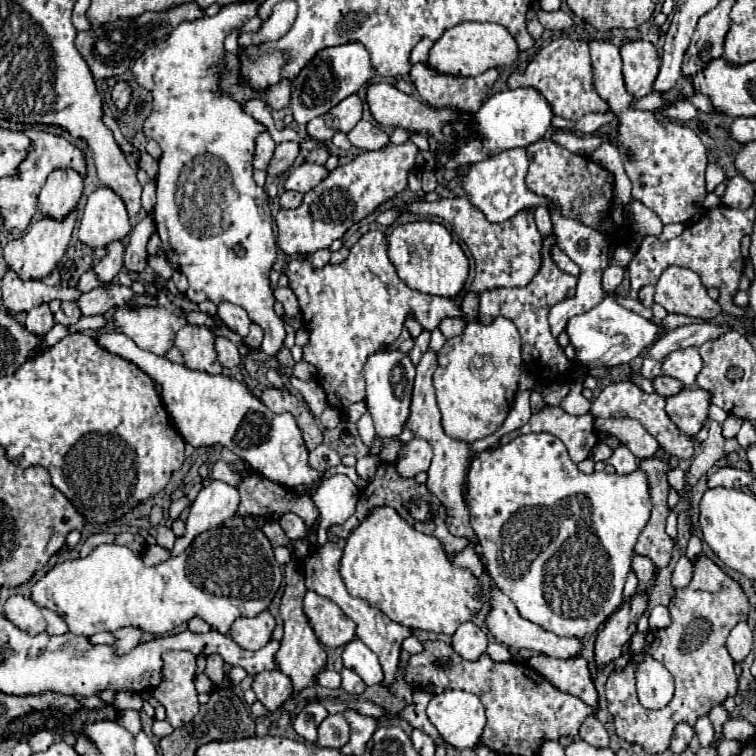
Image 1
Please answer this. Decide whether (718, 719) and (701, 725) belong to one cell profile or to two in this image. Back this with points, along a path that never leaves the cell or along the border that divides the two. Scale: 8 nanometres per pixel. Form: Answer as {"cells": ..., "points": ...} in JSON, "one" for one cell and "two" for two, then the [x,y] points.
{"cells":"two","points":[[707,716],[710,718],[710,721],[712,722],[715,733],[712,744],[710,746]]}

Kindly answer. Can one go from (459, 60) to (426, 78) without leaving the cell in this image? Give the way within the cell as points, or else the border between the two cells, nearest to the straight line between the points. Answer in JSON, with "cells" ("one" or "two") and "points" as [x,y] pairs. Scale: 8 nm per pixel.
{"cells":"two","points":[[425,63],[436,73],[458,77],[481,75],[484,71],[493,68],[500,70]]}

